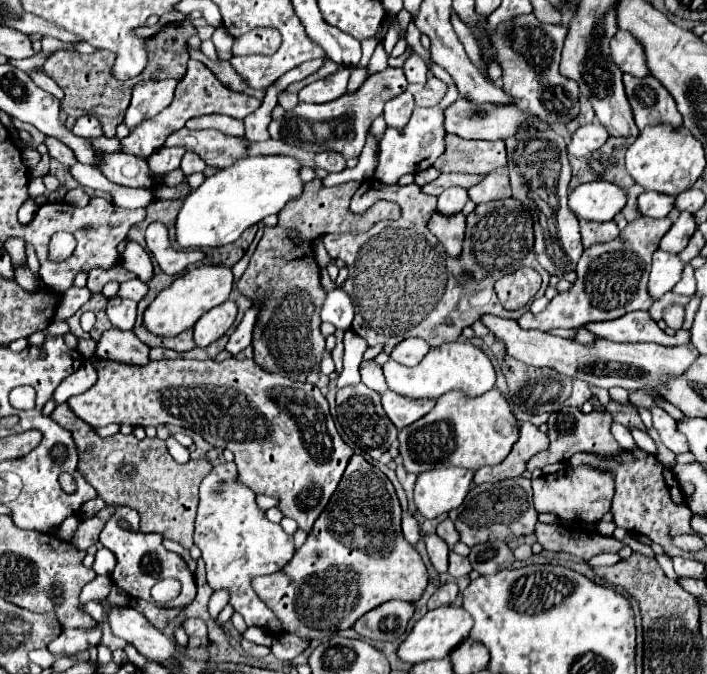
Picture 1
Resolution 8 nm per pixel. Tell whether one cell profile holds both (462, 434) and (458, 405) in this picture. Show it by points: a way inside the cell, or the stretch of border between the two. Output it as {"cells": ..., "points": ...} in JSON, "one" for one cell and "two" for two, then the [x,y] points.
{"cells":"one","points":[[460,420]]}

